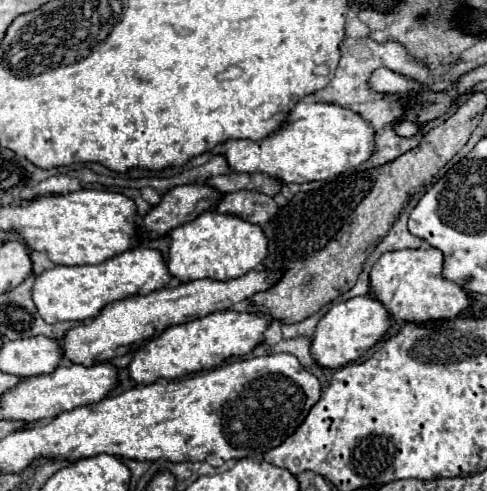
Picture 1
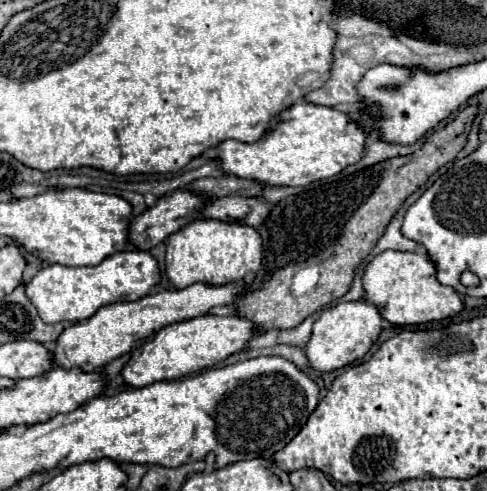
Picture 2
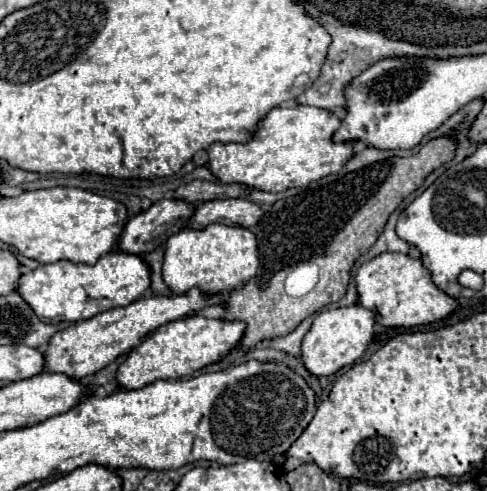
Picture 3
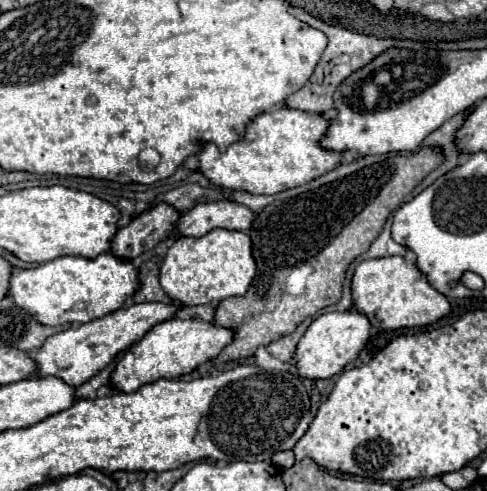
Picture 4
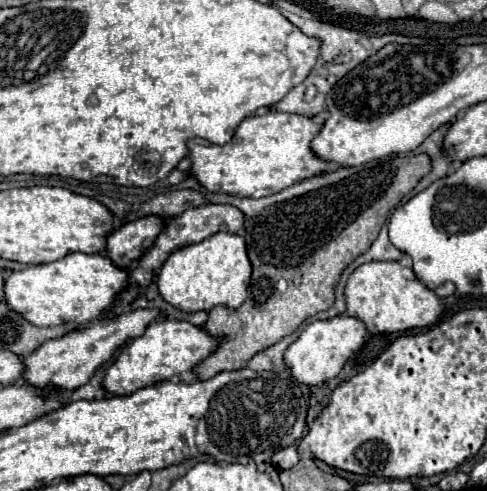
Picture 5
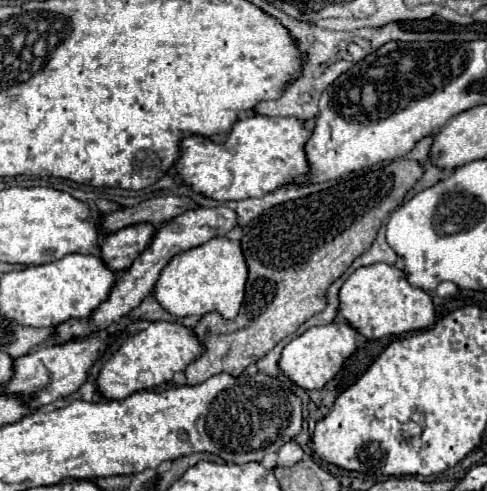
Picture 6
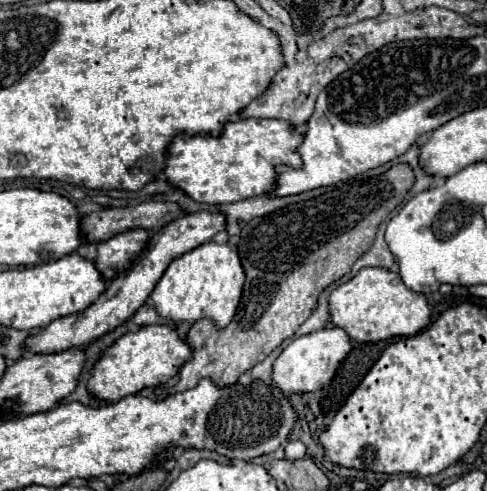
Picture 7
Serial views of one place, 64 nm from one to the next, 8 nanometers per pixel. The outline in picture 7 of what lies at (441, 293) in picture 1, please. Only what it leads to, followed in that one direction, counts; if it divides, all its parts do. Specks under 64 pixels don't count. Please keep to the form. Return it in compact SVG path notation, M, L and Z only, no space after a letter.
M362 268L330 296L332 324L348 332L354 342L380 342L394 336L414 336L430 324L432 312L424 294L404 286L398 272L388 268Z

